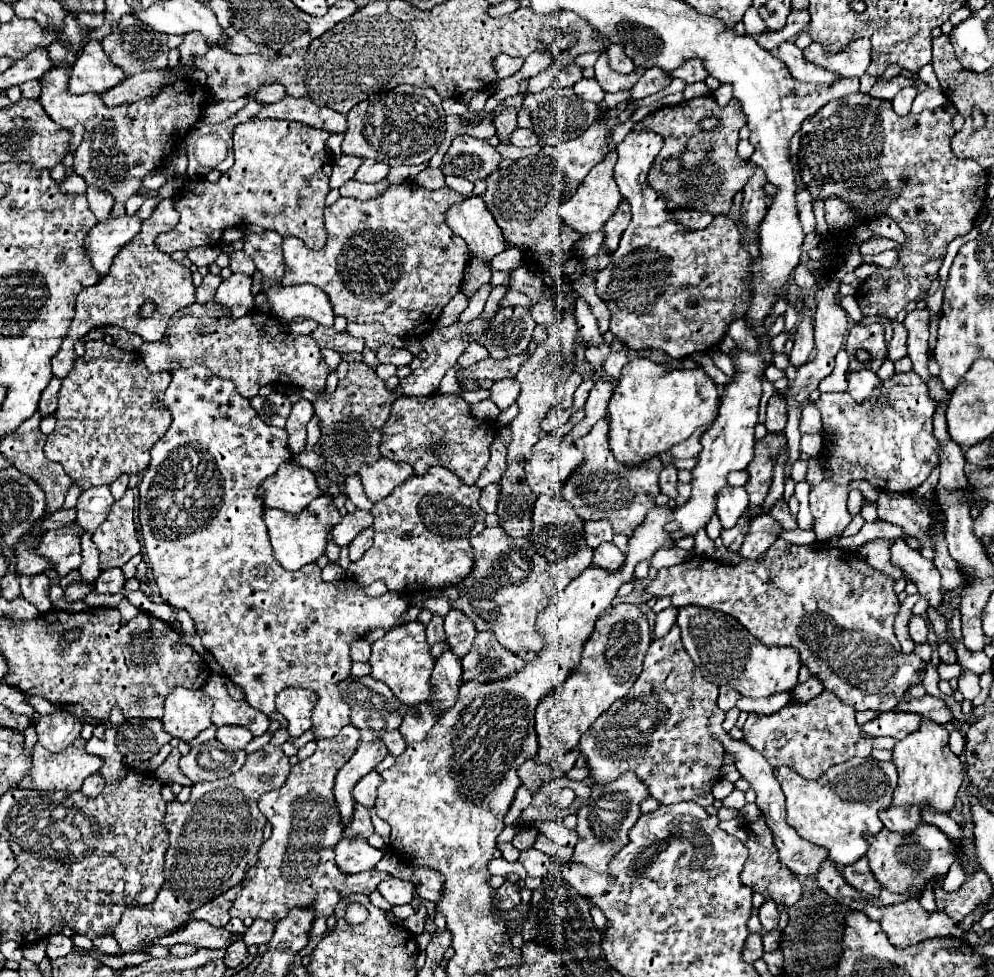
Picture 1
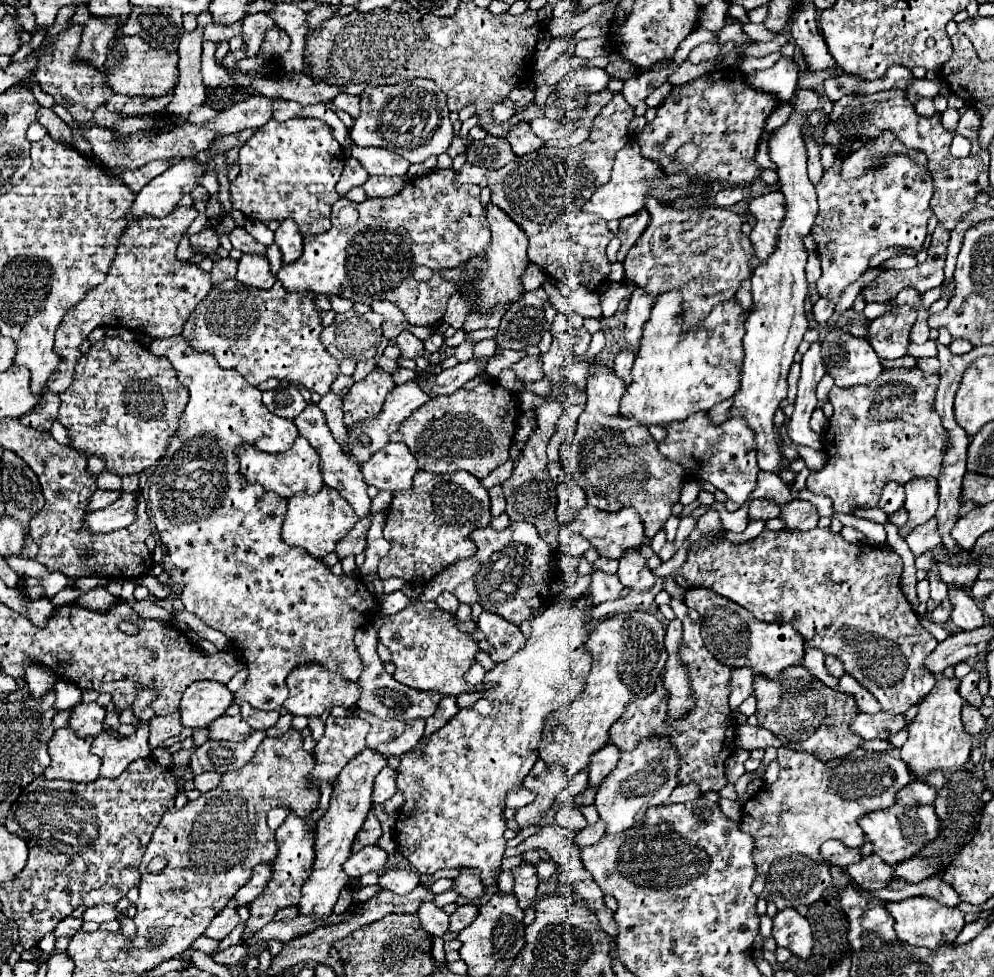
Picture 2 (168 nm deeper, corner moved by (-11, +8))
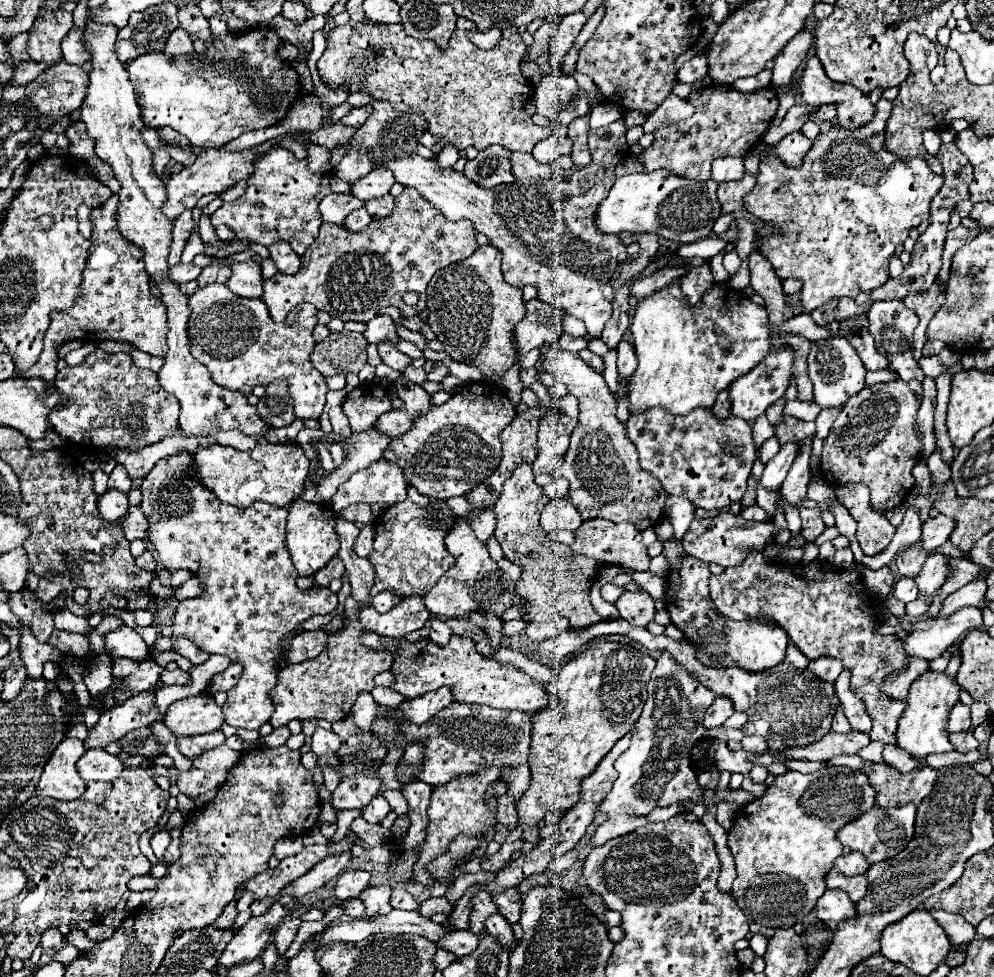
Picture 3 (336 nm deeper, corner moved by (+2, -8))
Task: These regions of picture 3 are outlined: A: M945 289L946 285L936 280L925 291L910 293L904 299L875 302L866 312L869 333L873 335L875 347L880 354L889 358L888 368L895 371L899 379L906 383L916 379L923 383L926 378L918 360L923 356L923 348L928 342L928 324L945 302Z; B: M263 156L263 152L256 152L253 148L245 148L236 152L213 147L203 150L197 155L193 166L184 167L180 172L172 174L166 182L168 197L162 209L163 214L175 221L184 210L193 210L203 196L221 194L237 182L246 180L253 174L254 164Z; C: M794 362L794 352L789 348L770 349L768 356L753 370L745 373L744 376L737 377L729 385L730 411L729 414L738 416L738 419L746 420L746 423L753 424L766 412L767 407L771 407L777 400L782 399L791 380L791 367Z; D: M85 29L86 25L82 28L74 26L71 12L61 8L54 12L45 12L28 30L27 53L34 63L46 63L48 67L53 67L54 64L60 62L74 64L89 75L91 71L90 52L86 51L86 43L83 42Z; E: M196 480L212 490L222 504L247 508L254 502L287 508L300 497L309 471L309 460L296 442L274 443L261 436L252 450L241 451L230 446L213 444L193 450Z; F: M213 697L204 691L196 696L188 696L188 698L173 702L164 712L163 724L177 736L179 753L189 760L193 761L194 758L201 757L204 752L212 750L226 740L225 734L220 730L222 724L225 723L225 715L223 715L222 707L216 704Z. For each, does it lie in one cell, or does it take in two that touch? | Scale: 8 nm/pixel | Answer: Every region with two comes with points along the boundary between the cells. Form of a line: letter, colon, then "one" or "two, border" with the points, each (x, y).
A: two, border (904, 299), (903, 302), (918, 317), (918, 323), (912, 335), (913, 355), (917, 360)
B: one
C: one
D: two, border (74, 26), (62, 40), (60, 46), (62, 61)
E: one
F: two, border (219, 729), (208, 733), (177, 737)

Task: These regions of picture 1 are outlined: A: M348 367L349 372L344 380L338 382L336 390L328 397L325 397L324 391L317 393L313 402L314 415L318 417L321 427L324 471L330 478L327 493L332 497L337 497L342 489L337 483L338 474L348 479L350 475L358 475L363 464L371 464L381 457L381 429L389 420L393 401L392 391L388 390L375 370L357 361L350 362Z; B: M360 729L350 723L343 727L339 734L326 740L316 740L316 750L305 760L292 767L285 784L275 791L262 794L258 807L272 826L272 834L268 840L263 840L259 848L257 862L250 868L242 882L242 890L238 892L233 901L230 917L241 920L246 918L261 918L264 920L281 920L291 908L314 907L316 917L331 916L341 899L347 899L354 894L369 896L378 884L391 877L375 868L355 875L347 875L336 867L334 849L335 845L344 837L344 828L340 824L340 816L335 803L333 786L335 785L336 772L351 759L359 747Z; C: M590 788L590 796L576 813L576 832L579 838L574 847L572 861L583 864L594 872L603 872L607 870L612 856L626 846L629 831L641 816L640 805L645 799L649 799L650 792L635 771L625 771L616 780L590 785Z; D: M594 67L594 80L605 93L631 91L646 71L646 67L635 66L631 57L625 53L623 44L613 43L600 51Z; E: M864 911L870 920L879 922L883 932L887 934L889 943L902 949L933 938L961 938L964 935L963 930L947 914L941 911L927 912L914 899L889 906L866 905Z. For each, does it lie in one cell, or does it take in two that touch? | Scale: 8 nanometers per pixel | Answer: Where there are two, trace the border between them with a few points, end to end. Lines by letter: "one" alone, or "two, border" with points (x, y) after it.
A: one
B: one
C: one
D: two, border (604, 50), (609, 65), (620, 73), (632, 72), (636, 67)
E: one

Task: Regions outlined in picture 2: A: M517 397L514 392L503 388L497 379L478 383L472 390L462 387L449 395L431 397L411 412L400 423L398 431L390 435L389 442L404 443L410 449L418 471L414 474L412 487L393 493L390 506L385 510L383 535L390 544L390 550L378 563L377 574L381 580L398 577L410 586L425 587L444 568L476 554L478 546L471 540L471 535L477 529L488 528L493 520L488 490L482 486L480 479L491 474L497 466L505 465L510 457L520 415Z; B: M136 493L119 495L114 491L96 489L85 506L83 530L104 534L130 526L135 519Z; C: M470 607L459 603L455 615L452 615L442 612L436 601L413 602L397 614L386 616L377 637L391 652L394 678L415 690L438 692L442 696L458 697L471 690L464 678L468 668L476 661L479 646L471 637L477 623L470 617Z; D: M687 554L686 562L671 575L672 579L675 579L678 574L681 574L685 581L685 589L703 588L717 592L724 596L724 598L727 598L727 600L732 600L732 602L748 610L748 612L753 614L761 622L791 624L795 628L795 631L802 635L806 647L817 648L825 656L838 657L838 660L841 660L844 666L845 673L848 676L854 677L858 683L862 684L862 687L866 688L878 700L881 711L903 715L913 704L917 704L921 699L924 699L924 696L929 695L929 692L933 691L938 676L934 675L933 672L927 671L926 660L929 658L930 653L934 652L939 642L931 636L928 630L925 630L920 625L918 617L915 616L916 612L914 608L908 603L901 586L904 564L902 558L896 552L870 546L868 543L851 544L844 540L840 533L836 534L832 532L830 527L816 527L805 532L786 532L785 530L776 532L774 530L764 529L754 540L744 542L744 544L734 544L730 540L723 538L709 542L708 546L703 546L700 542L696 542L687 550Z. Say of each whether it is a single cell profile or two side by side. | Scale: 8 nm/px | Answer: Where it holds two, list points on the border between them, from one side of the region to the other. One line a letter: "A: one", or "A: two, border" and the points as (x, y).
A: two, border (418, 469), (432, 473), (452, 473), (464, 470), (479, 479)
B: two, border (121, 496), (100, 509), (87, 511)
C: two, border (455, 615), (455, 625), (459, 629), (470, 633)
D: one

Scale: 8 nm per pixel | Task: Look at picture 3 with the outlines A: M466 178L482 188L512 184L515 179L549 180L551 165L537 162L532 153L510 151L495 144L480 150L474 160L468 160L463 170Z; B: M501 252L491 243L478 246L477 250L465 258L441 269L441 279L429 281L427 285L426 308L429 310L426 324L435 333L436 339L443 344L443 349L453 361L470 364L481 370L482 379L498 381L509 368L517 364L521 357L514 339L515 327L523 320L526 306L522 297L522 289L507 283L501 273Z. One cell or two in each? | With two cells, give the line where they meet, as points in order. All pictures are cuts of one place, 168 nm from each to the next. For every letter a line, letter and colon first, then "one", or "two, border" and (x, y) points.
A: two, border (512, 151), (510, 163), (511, 171), (515, 178)
B: one

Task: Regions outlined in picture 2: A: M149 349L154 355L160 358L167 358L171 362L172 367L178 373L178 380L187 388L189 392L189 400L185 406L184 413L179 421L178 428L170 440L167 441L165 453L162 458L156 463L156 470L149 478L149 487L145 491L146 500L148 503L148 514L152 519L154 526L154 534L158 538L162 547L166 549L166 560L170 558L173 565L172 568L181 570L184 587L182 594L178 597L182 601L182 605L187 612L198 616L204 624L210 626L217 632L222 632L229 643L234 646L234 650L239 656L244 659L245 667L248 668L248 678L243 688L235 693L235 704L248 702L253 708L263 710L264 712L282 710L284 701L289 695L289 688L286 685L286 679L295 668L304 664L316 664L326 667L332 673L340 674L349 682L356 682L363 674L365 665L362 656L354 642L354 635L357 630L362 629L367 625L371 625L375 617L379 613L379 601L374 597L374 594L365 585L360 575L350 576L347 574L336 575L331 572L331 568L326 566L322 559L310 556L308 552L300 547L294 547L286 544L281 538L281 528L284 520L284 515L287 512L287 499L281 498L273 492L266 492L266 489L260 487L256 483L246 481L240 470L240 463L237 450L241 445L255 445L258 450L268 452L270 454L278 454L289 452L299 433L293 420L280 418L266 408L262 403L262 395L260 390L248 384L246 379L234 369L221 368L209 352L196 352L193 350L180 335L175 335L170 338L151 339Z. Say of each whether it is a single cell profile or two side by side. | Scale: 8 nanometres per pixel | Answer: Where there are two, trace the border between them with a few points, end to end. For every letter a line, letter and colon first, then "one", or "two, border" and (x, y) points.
A: one

